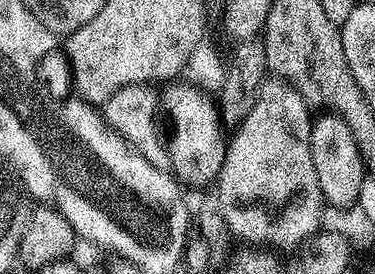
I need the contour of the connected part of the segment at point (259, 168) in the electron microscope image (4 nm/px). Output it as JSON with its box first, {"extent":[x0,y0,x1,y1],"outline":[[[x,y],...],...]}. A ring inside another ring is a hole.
{"extent":[217,79,325,246],"outline":[[[282,79],[264,80],[253,111],[245,115],[239,125],[234,126],[227,141],[225,159],[217,178],[219,185],[219,205],[225,223],[236,238],[253,241],[257,245],[295,245],[302,246],[307,238],[320,232],[319,220],[323,217],[325,202],[321,183],[317,183],[317,167],[313,167],[313,151],[309,151],[312,110],[307,100]]]}

